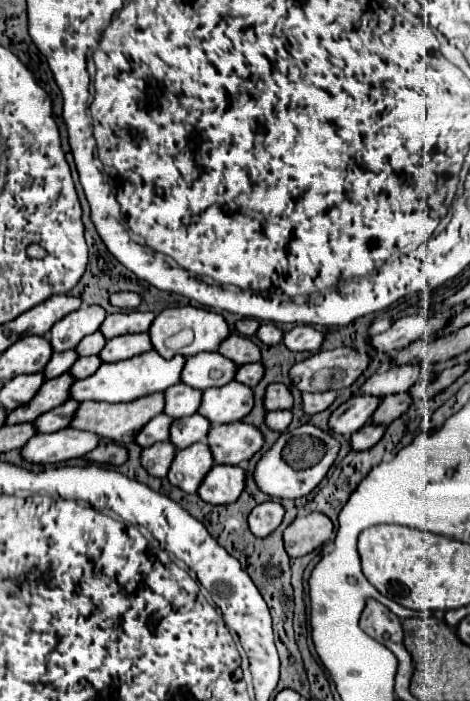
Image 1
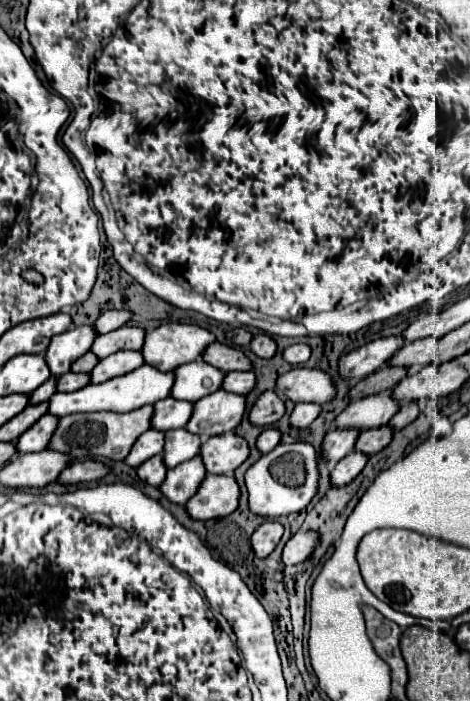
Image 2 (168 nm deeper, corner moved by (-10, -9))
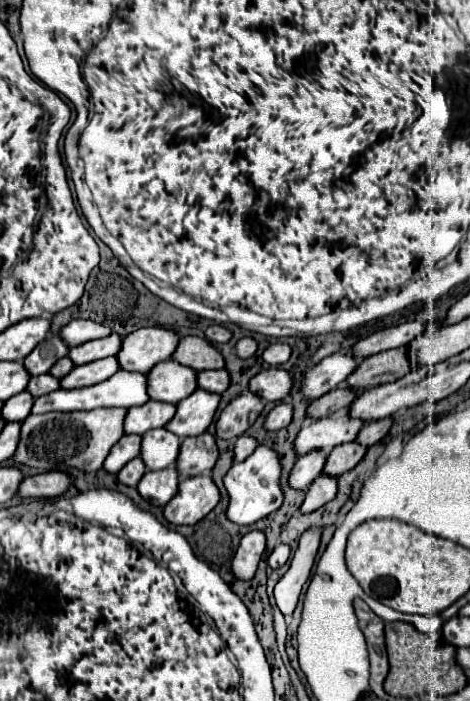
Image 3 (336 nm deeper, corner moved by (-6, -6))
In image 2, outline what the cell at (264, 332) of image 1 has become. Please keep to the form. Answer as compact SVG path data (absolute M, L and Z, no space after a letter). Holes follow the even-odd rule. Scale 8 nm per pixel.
M259 333L259 335L255 335L253 341L251 341L251 351L253 351L257 357L261 357L261 359L271 359L271 357L275 355L275 351L277 351L277 345L275 345L275 341L273 341L269 335Z

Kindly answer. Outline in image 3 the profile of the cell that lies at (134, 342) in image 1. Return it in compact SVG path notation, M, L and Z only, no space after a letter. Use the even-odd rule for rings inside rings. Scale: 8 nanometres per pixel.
M117 356L95 360L95 362L83 364L83 366L75 366L71 370L71 374L67 374L61 380L61 388L83 388L83 386L99 384L103 380L109 380L119 368L121 366L117 362Z

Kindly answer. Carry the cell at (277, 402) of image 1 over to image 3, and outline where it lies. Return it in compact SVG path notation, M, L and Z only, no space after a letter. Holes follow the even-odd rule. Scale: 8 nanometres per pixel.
M243 390L223 408L217 420L217 436L227 440L241 436L261 416L263 406L265 402L257 394L253 394L251 390Z

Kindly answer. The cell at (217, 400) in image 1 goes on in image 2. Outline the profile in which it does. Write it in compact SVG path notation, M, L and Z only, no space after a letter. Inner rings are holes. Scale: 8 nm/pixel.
M215 391L195 401L193 413L185 429L203 439L233 431L245 413L245 397Z

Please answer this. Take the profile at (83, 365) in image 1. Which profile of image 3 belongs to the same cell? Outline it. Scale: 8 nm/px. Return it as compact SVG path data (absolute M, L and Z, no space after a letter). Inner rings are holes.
M41 374L41 376L35 376L35 378L29 380L27 390L29 390L35 398L39 398L39 396L43 396L43 394L49 394L49 392L53 392L53 390L59 390L59 380L57 380L55 376L51 376L51 374Z

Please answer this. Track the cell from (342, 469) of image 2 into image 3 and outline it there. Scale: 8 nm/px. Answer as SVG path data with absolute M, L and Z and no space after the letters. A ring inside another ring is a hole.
M321 474L319 478L315 478L311 488L307 490L301 512L311 512L321 508L331 498L335 498L335 494L337 494L337 478L327 478L327 474Z

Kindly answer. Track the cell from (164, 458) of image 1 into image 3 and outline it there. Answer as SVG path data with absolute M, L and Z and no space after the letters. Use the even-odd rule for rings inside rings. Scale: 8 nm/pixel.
M135 458L135 460L127 462L127 464L119 470L117 476L119 476L119 480L121 480L123 484L127 484L127 486L137 486L139 480L143 478L143 474L145 474L143 460L141 460L141 458Z

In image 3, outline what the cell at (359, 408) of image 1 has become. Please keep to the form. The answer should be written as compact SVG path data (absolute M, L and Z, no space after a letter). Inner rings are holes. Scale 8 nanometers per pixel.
M313 450L311 454L303 454L303 458L297 460L289 476L291 486L305 492L311 486L311 482L323 472L323 462L327 460L327 454L327 450Z

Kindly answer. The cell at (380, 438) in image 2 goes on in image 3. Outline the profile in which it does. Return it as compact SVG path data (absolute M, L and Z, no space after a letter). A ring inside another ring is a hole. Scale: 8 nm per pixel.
M347 442L343 446L335 446L335 450L331 450L323 472L325 474L333 474L333 476L341 476L343 472L351 470L363 456L365 456L367 448L359 446L359 442Z

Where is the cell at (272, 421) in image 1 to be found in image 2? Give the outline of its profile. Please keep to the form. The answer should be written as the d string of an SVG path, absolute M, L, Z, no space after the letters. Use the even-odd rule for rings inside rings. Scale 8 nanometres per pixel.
M265 429L265 431L257 437L255 447L257 447L257 451L259 451L261 455L265 455L265 453L269 453L275 445L279 445L279 439L281 439L281 433L279 433L277 429Z

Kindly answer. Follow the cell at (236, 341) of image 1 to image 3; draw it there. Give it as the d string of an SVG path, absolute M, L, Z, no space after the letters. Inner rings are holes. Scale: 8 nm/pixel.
M185 336L181 338L173 360L191 366L195 370L219 370L225 368L223 356L219 354L219 350L205 338L197 338L197 336Z

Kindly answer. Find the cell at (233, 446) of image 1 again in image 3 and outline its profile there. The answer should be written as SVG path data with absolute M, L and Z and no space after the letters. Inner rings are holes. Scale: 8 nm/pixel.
M205 432L195 438L185 438L181 442L181 452L177 458L177 470L181 476L209 474L219 458L219 448L215 436Z

